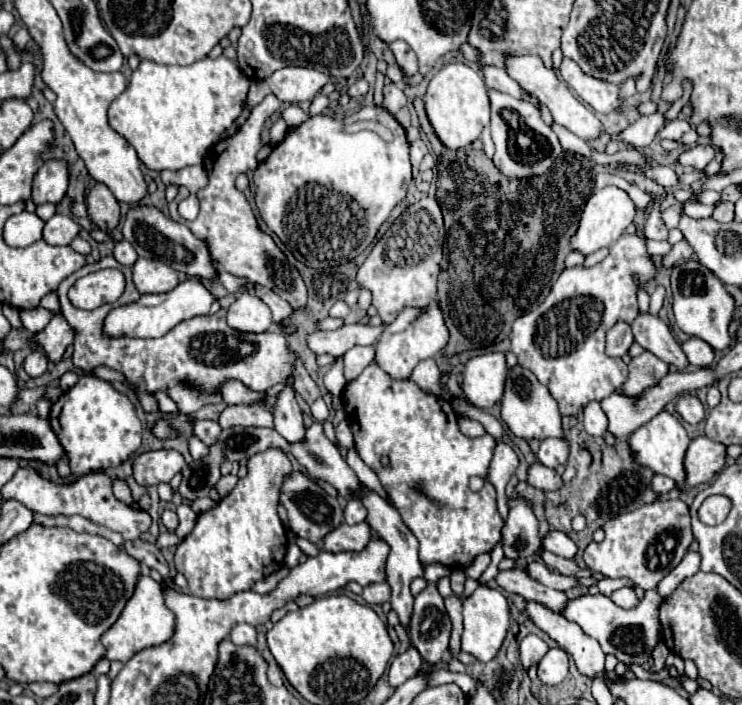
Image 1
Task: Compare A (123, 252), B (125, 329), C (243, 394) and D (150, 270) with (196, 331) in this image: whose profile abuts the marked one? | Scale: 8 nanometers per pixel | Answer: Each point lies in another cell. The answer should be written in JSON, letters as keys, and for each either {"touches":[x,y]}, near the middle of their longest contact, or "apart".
{"A":{"touches":[119,262]},"B":{"touches":[141,337]},"C":{"touches":[238,381]},"D":{"touches":[133,281]}}

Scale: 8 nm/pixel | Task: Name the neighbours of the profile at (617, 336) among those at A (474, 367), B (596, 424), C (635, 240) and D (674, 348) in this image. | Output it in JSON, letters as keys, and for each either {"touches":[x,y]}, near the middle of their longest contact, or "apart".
{"A":"apart","B":"apart","C":{"touches":[605,337]},"D":{"touches":[632,333]}}

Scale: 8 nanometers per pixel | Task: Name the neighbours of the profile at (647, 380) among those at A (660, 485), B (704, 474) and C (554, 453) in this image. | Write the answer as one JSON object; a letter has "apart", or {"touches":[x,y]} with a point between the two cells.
{"A":"apart","B":"apart","C":"apart"}

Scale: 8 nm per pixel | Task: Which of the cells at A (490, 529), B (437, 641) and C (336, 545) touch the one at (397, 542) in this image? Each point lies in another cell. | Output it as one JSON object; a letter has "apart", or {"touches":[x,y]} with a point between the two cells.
{"A":{"touches":[410,531]},"B":{"touches":[411,615]},"C":{"touches":[369,526]}}

